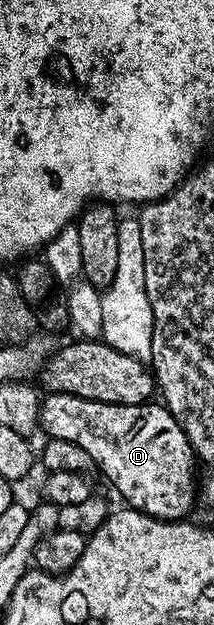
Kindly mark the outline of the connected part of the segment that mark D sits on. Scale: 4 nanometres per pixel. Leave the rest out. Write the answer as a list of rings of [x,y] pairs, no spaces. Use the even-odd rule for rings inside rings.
[[[51,392],[42,400],[42,415],[40,417],[40,428],[47,437],[55,440],[63,440],[64,442],[76,442],[76,446],[90,455],[93,467],[99,468],[106,475],[106,480],[110,484],[114,484],[114,488],[123,496],[125,503],[129,507],[134,508],[137,512],[144,512],[147,516],[156,520],[180,520],[189,517],[190,507],[196,502],[196,482],[194,486],[194,464],[196,465],[196,453],[190,439],[186,436],[184,430],[180,426],[180,422],[176,422],[174,415],[158,402],[147,402],[144,404],[109,404],[108,402],[96,402],[88,398],[80,398],[72,394],[64,394],[63,392]]]

